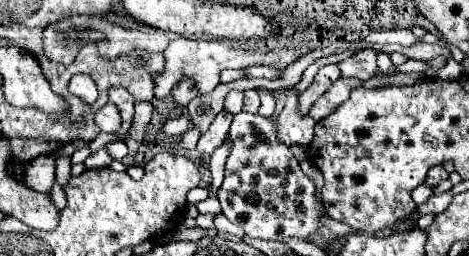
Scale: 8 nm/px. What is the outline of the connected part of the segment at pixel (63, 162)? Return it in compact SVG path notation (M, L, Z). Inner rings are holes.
M57 155L57 159L55 159L55 175L57 175L57 181L59 181L61 187L69 185L69 181L71 181L71 161L67 157Z

